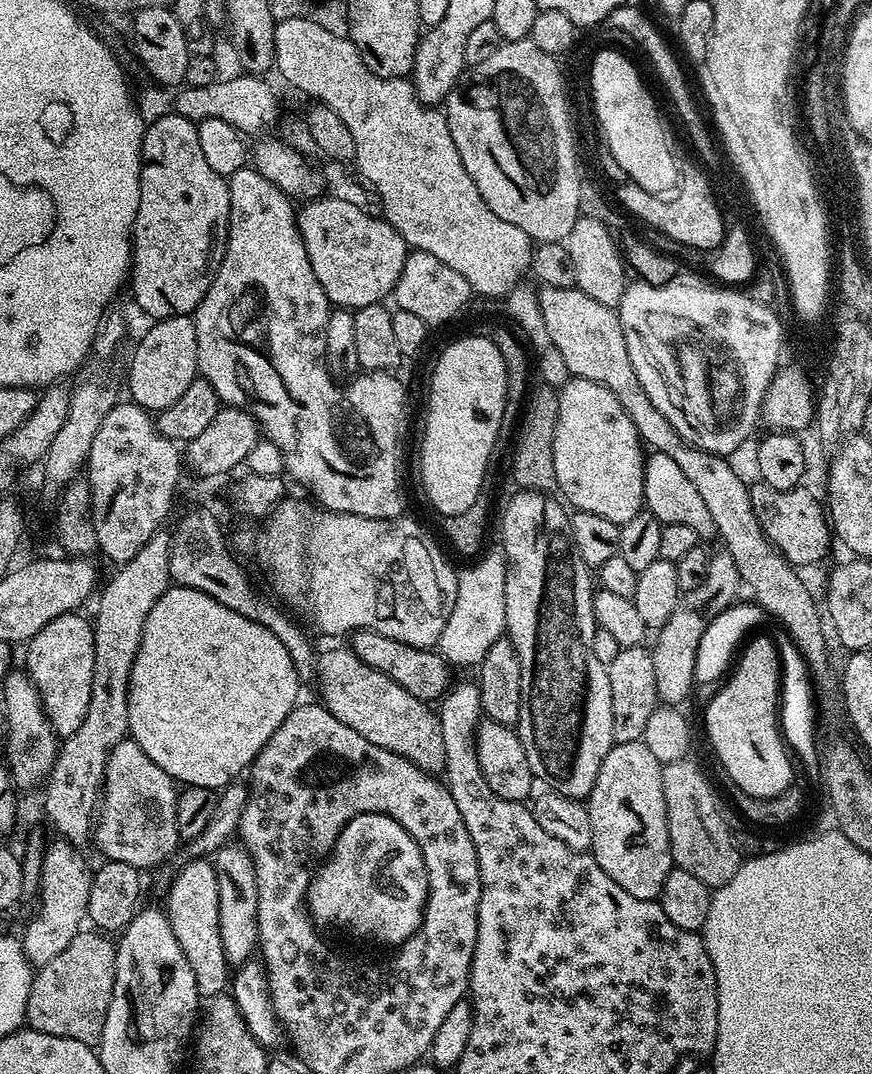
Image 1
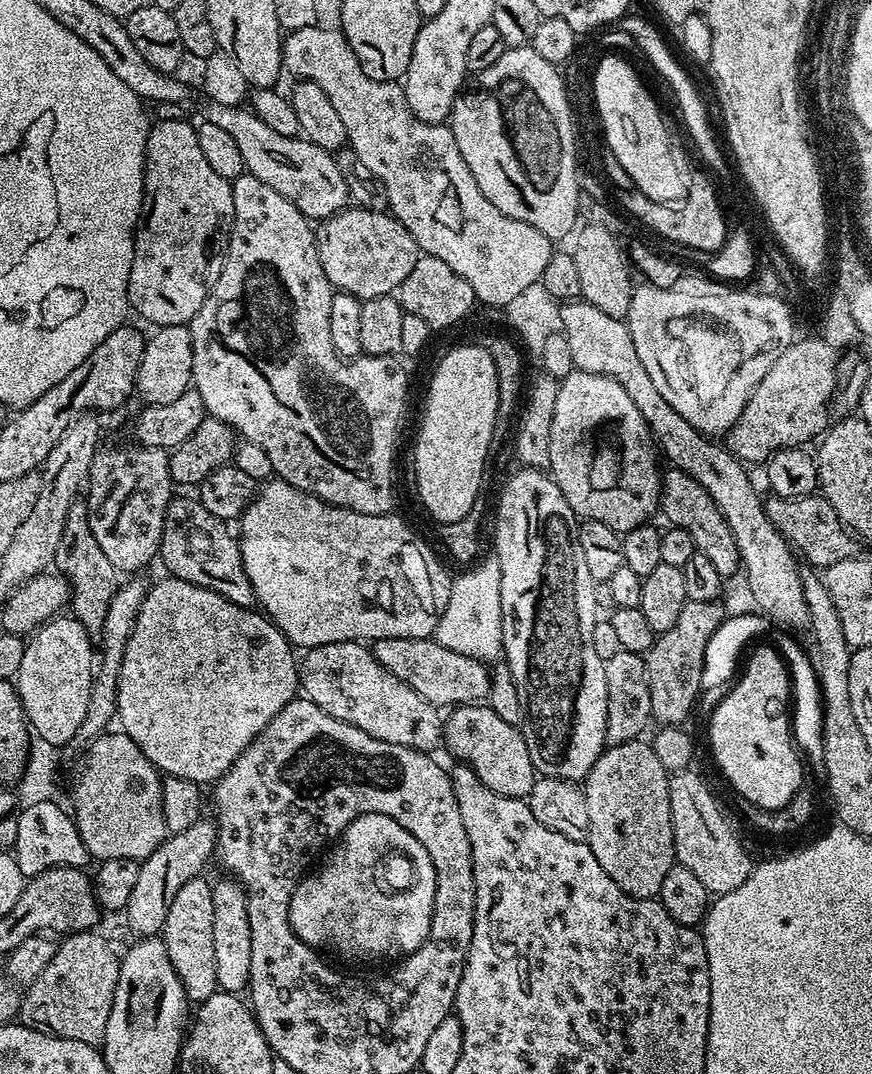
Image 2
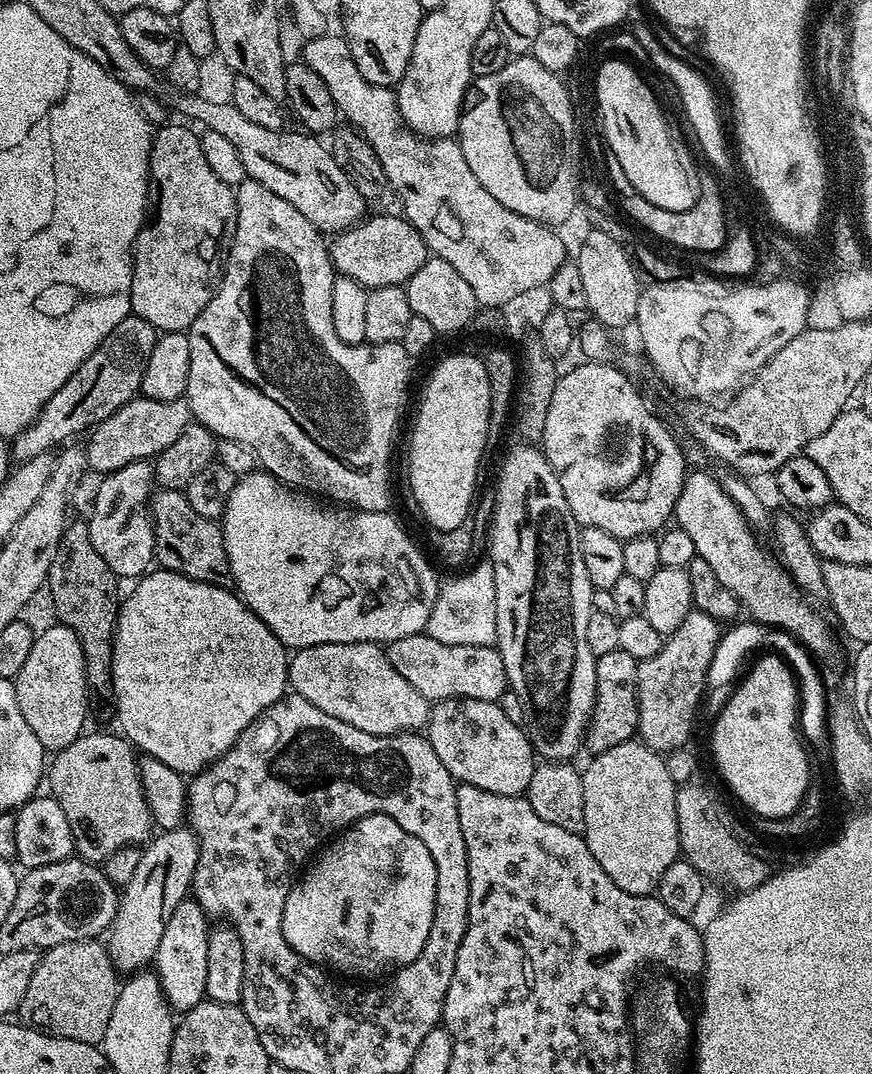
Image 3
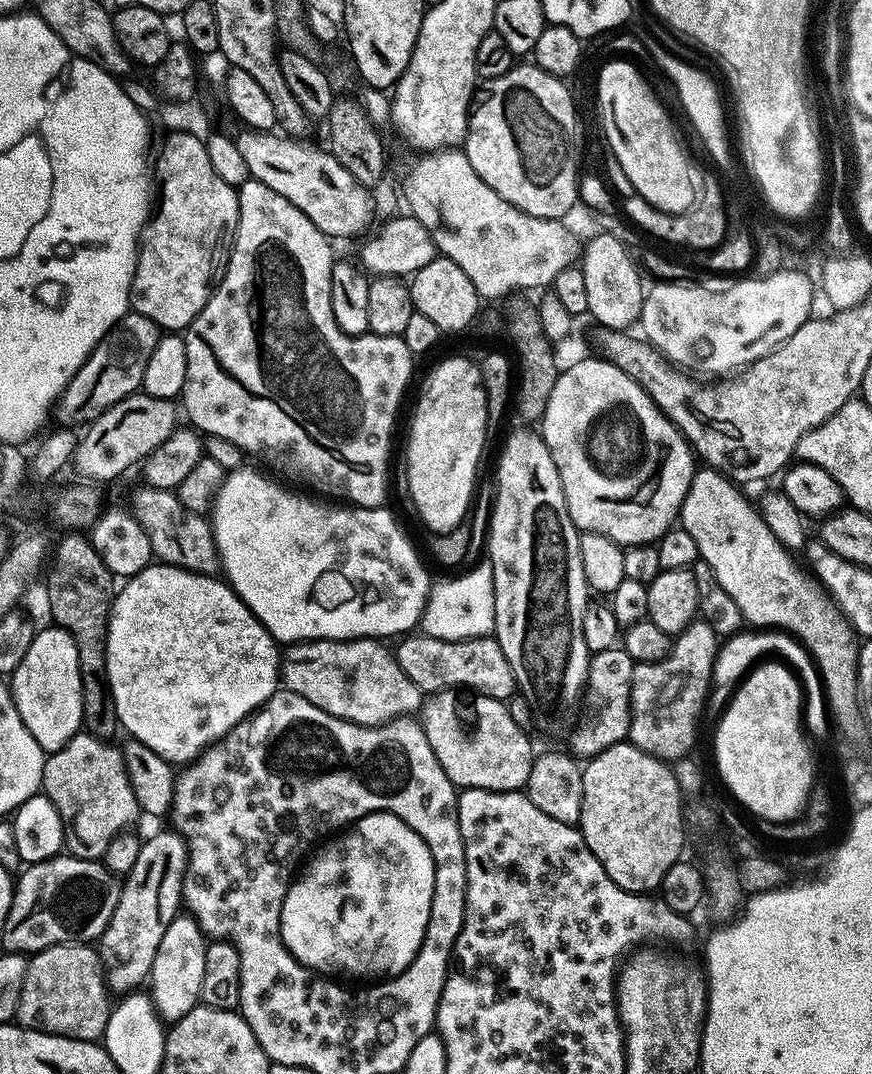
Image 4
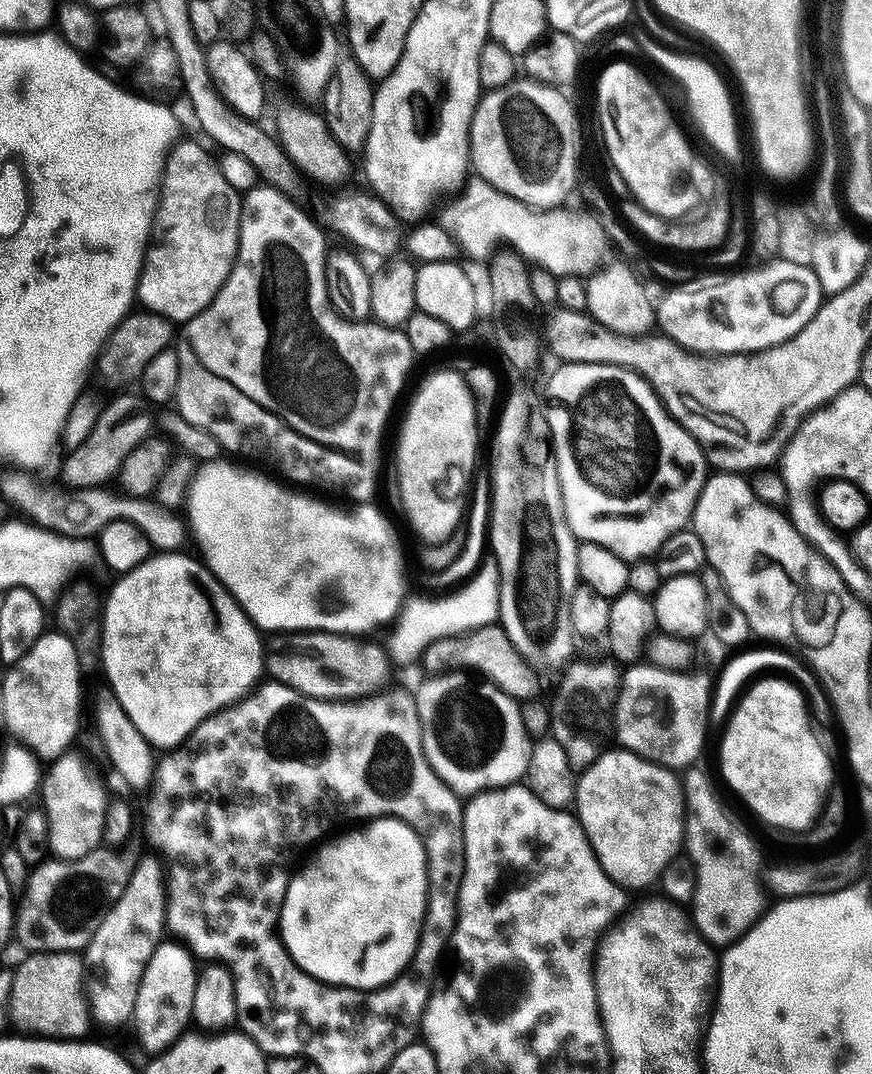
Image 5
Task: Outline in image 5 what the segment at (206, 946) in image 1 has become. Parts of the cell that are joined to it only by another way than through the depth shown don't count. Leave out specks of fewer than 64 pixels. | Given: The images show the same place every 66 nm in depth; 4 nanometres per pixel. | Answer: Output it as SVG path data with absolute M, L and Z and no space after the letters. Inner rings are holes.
M162 942L154 950L146 966L146 974L142 974L142 982L138 986L138 1002L134 1006L134 1025L144 1039L144 1048L148 1054L169 1048L177 1038L189 1031L193 1023L192 1007L198 960L184 944L168 943Z

